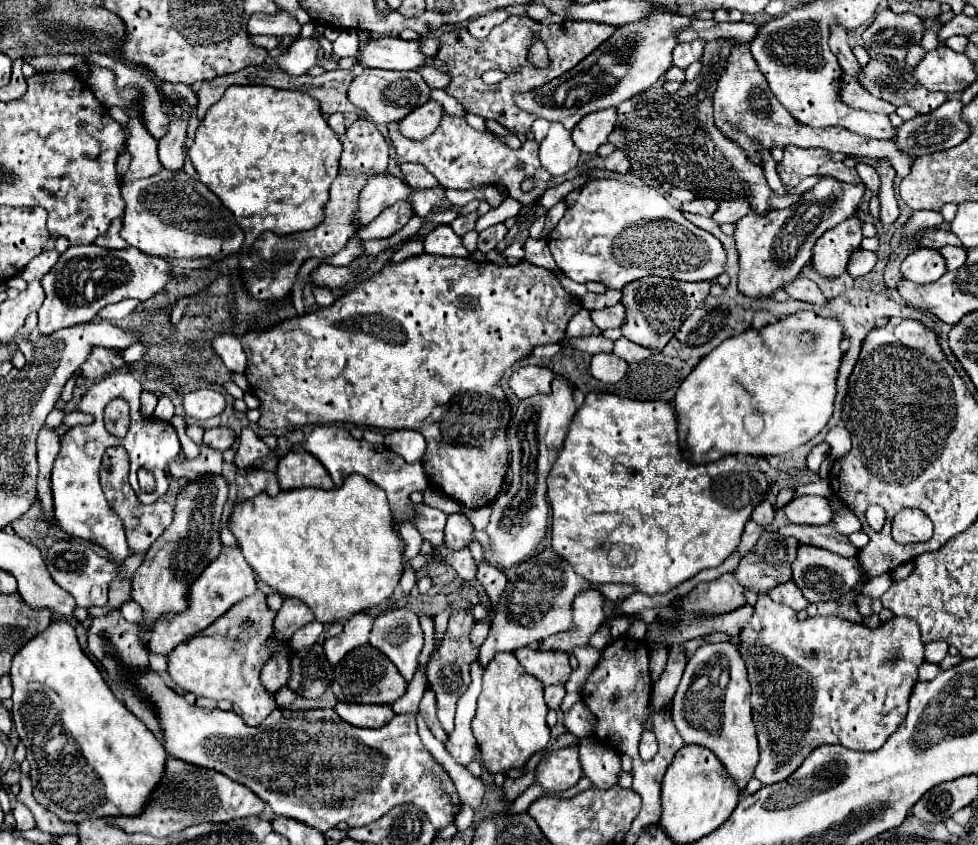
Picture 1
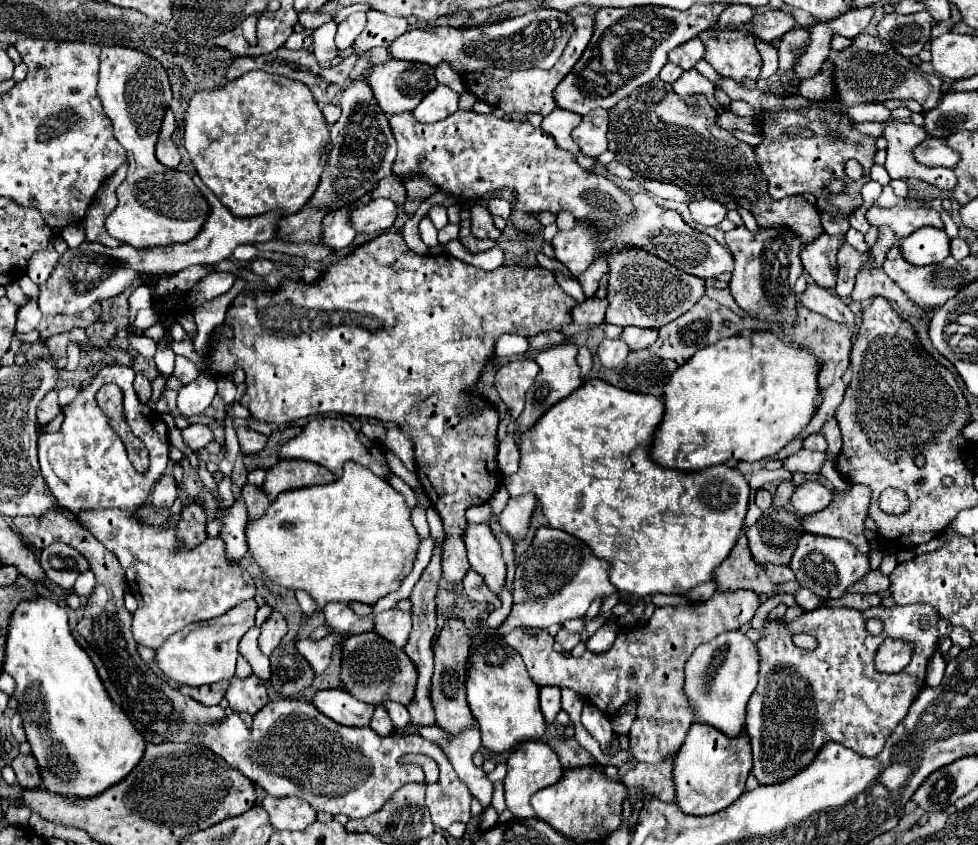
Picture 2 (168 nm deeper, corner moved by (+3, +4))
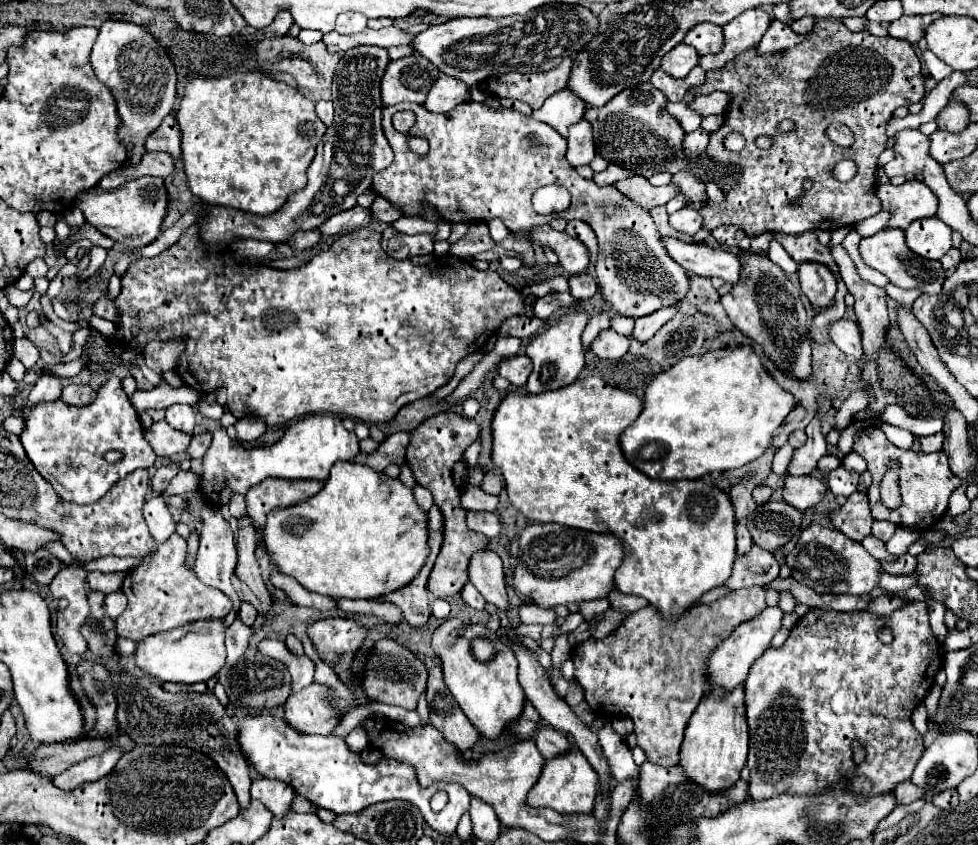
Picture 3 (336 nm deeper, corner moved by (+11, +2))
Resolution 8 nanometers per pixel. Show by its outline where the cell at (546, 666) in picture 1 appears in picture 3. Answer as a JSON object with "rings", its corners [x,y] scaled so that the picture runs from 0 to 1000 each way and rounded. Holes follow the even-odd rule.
{"rings":[[[782,695],[756,697],[727,716],[707,718],[707,723],[698,728],[700,733],[692,737],[678,733],[662,716],[643,725],[621,754],[602,754],[588,766],[588,804],[594,811],[596,801],[594,813],[602,837],[618,844],[609,847],[621,850],[637,844],[649,853],[651,882],[660,886],[662,901],[678,908],[692,905],[698,865],[725,811],[723,780],[727,770],[733,768],[752,742],[770,733],[782,718]]]}

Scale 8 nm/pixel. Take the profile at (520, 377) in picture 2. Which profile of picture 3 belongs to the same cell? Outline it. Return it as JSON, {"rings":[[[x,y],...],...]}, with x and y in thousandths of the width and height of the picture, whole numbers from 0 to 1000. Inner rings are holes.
{"rings":[[[525,420],[514,425],[508,434],[508,441],[516,446],[525,458],[535,458],[543,441],[543,425],[539,420]]]}

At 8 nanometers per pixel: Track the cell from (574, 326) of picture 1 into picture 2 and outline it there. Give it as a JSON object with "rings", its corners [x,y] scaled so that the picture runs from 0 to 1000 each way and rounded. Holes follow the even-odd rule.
{"rings":[[[570,325],[570,335],[572,335],[572,337],[574,337],[574,342],[576,342],[580,349],[584,349],[590,359],[594,359],[594,356],[598,356],[598,354],[600,354],[600,351],[596,349],[594,337],[592,337],[592,333],[590,333],[590,330],[578,330],[578,328]]]}

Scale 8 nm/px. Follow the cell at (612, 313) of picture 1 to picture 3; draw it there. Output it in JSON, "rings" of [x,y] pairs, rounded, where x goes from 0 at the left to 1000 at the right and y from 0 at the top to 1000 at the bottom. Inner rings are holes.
{"rings":[[[561,347],[557,351],[547,354],[545,359],[545,373],[551,378],[559,378],[565,373],[565,368],[574,366],[574,363],[582,363],[588,361],[588,351],[584,351],[582,347]]]}

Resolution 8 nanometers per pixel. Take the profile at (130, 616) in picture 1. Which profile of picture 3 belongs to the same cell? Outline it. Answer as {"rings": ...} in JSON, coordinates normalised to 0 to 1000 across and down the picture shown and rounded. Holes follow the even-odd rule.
{"rings":[[[126,699],[111,702],[107,707],[105,718],[107,718],[107,728],[111,728],[111,733],[120,733],[128,723],[128,718],[130,718],[130,707],[126,704]]]}

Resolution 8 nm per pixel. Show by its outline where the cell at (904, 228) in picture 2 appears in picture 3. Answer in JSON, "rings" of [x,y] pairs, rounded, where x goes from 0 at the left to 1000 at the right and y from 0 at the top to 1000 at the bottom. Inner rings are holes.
{"rings":[[[927,212],[921,219],[899,219],[897,233],[901,236],[903,247],[913,252],[905,269],[927,271],[936,259],[952,257],[958,252],[958,238],[952,224],[940,212]]]}

